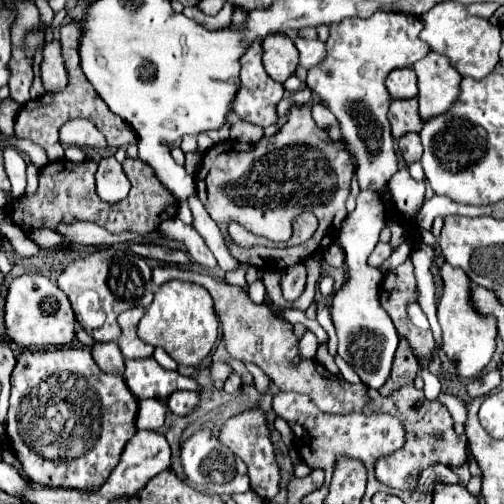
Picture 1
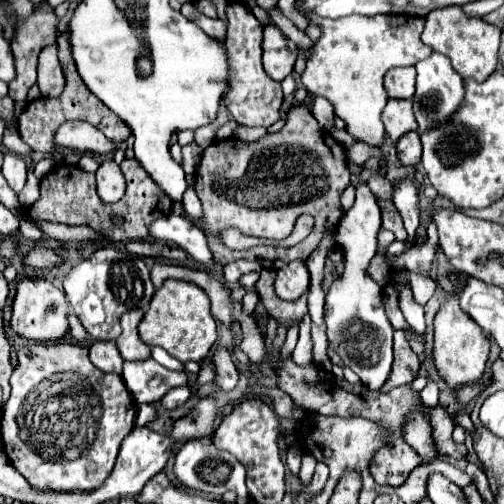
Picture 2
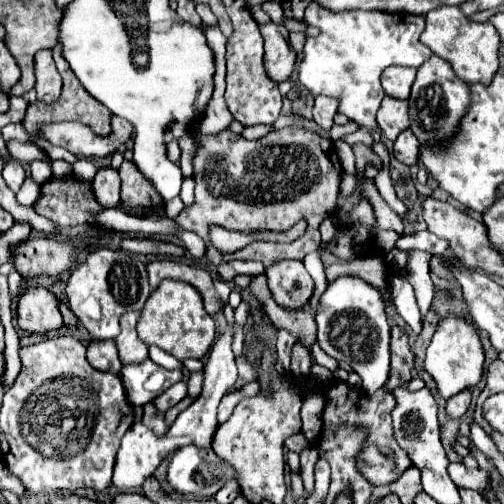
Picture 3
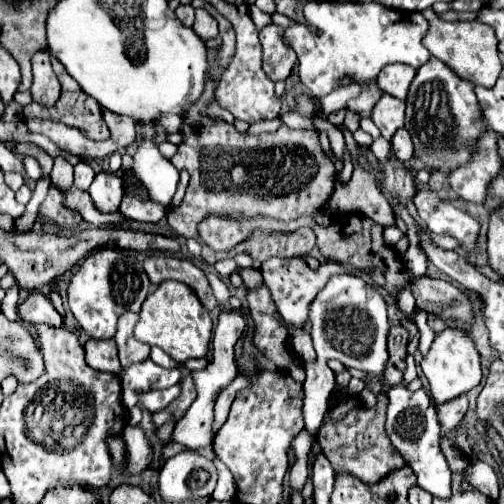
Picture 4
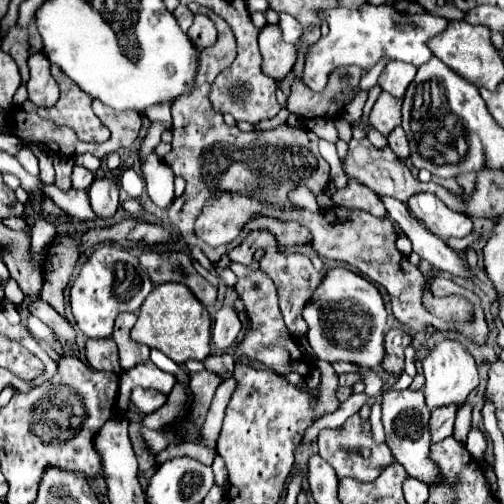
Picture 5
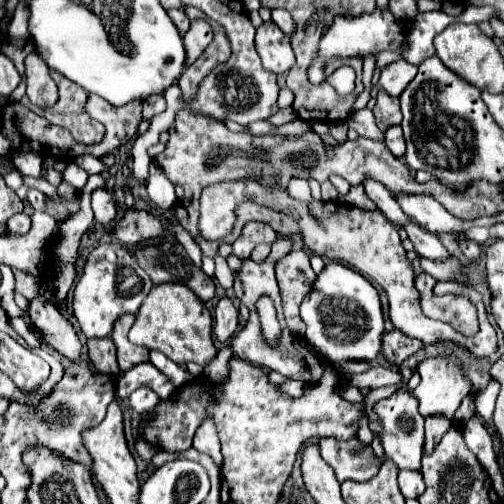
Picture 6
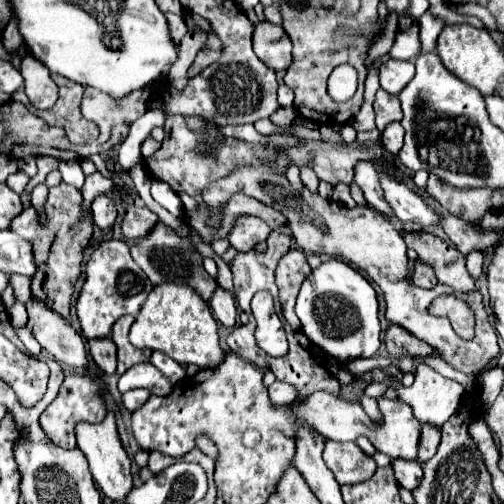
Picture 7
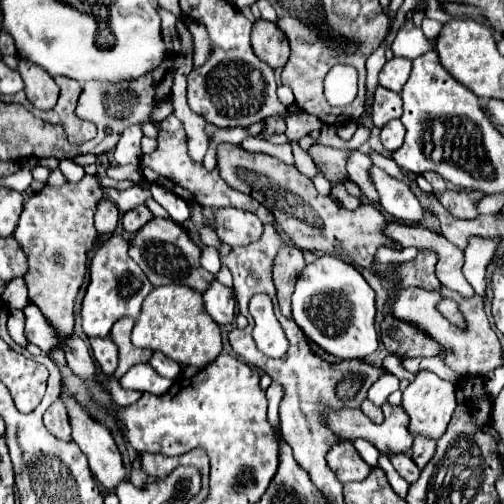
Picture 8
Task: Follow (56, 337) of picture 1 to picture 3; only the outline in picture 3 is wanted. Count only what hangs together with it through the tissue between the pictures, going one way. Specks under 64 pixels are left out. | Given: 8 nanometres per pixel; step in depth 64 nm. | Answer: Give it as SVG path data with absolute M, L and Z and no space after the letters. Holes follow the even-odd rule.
M44 286L24 288L18 300L16 324L20 330L34 334L36 324L54 324L56 320L62 322L62 314L58 306L60 300Z

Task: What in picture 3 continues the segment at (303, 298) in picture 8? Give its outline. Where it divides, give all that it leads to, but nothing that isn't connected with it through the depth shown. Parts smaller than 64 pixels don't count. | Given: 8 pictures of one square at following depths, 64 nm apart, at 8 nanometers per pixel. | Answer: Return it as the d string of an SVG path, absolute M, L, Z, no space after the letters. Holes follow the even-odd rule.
M342 276L328 284L316 314L318 342L336 360L346 362L364 382L366 392L376 392L388 380L390 370L390 326L378 288L358 276Z

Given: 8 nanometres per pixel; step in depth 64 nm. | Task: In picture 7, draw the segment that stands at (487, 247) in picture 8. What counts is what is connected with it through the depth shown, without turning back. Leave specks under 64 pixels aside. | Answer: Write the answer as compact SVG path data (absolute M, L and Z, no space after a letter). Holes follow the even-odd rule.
M470 252L466 256L466 268L472 274L472 278L478 278L482 274L482 262L484 262L484 254L482 252Z

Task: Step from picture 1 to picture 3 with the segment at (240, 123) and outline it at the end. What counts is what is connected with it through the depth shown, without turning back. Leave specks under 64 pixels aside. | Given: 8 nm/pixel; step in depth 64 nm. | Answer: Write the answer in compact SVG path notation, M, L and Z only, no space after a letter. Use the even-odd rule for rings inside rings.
M258 124L258 126L244 128L244 130L242 130L242 134L244 134L244 138L248 138L248 140L256 140L256 138L262 138L262 136L266 136L270 130L272 130L272 126Z

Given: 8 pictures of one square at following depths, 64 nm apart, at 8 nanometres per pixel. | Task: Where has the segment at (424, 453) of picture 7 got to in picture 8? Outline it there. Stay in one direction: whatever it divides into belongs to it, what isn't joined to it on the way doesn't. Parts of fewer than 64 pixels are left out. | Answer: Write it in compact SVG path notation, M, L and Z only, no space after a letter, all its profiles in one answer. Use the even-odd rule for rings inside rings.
M416 436L414 446L412 446L412 460L420 468L424 468L434 456L434 450L436 450L436 440L428 440L426 436Z

